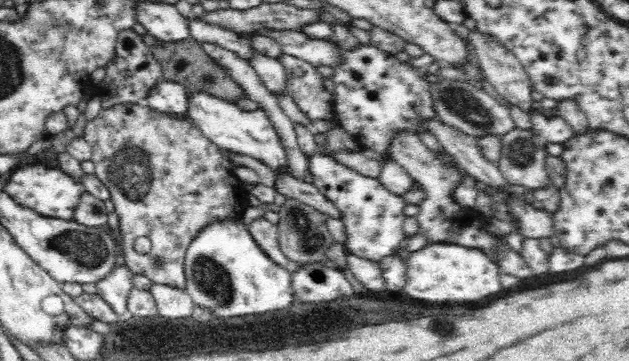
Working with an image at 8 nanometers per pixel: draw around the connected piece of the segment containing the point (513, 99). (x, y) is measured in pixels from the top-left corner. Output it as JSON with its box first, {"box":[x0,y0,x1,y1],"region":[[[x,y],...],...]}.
{"box":[465,32,535,112],"region":[[[469,32],[465,37],[474,45],[479,65],[495,91],[509,103],[526,112],[530,110],[535,103],[533,82],[519,60],[510,51],[482,35]]]}

